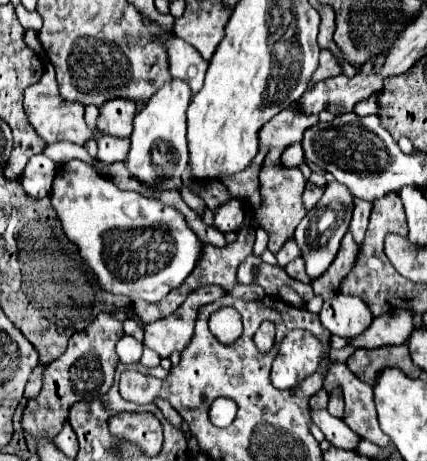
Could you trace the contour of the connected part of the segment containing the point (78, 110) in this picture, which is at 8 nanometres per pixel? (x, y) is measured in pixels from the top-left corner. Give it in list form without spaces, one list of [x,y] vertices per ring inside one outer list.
[[[47,66],[43,78],[37,84],[33,84],[25,90],[25,114],[27,114],[27,120],[31,122],[31,126],[35,128],[35,132],[47,144],[67,140],[67,142],[83,146],[87,140],[99,136],[97,128],[89,128],[87,122],[85,122],[85,106],[83,104],[73,104],[59,94],[57,80],[55,80],[55,70],[51,66]]]

